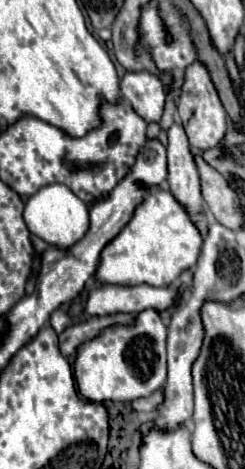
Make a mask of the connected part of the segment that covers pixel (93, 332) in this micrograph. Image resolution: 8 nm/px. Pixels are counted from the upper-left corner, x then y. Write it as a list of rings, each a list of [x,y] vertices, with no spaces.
[[[116,313],[116,315],[92,317],[86,323],[76,323],[72,327],[68,327],[64,333],[60,333],[60,351],[64,351],[64,355],[72,357],[82,343],[98,337],[106,327],[112,327],[112,325],[130,327],[130,325],[134,325],[134,321],[136,321],[134,313]]]

